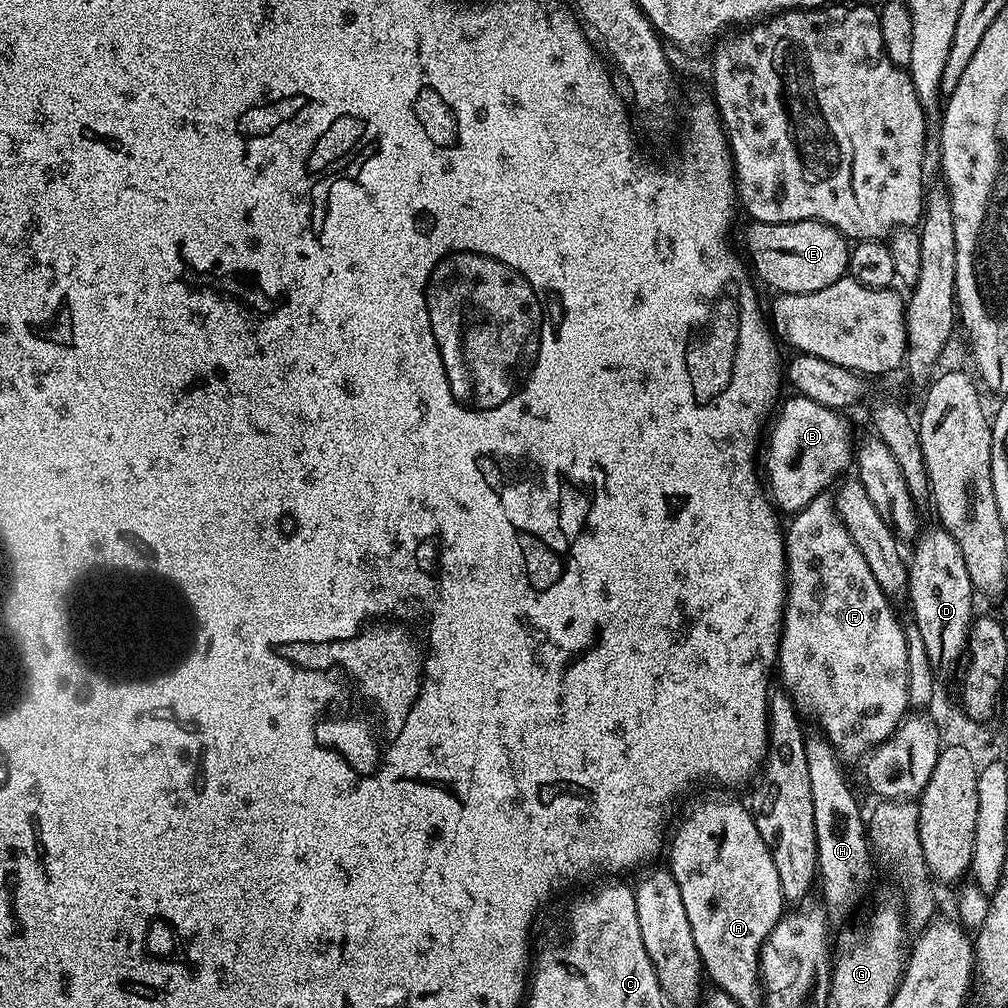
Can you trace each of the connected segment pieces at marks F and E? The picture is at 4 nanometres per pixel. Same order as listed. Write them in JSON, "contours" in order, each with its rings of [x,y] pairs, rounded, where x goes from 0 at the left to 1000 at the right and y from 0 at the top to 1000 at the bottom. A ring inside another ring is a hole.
{"contours":[[[[814,490],[808,493],[800,503],[785,513],[786,521],[781,521],[778,535],[778,559],[780,561],[780,598],[778,601],[778,621],[774,633],[774,645],[772,648],[772,671],[777,686],[786,691],[786,697],[795,707],[807,710],[811,714],[813,725],[821,731],[826,742],[834,751],[852,750],[865,746],[870,739],[883,733],[888,724],[901,710],[903,699],[901,697],[901,663],[900,663],[900,635],[897,632],[897,624],[894,616],[889,616],[885,608],[886,596],[876,587],[875,581],[871,581],[871,573],[867,573],[867,565],[859,560],[859,554],[855,552],[855,546],[843,532],[839,522],[829,509],[827,496],[824,491]]],[[[811,218],[775,222],[746,220],[743,223],[738,230],[738,246],[742,249],[740,258],[755,283],[763,282],[771,286],[769,289],[774,292],[800,292],[808,288],[819,288],[819,284],[841,273],[843,239],[830,226]]]]}

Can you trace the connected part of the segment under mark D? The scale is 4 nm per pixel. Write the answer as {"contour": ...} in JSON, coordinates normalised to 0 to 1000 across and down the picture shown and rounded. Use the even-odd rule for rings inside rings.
{"contour":[[[919,523],[908,537],[903,559],[901,560],[900,594],[905,594],[904,614],[914,626],[919,649],[926,661],[933,659],[940,663],[957,650],[960,642],[961,624],[965,619],[964,590],[966,584],[962,565],[958,565],[958,554],[950,546],[950,538],[942,534],[938,524]]]}

